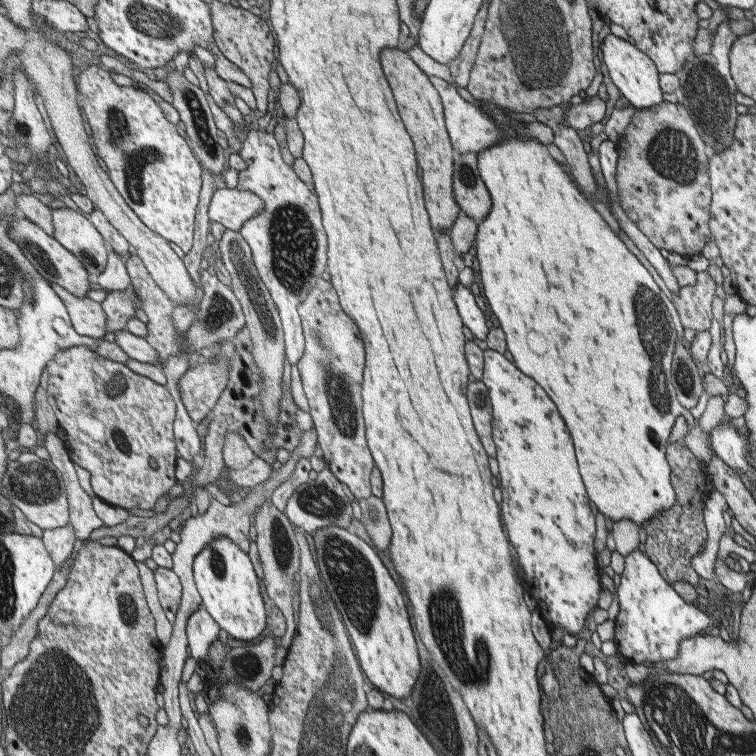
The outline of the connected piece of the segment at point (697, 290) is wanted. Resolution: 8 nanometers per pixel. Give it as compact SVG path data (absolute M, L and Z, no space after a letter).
M707 271L696 272L693 286L681 286L672 295L672 304L678 314L682 328L691 328L694 332L709 330L711 315L711 299L714 297L715 283Z

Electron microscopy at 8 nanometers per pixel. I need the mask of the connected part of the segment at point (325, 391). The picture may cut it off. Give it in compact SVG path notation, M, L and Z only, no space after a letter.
M327 278L317 280L314 288L304 296L303 302L297 305L296 313L303 334L303 352L296 367L301 374L302 390L323 461L337 481L349 488L355 499L369 498L369 475L374 464L366 446L362 400L359 398L365 366L360 330L342 311L336 292Z

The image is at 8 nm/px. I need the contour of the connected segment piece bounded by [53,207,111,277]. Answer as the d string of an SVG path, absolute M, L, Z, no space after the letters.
M68 207L55 209L53 235L83 263L91 276L105 272L111 248L88 214L83 216Z

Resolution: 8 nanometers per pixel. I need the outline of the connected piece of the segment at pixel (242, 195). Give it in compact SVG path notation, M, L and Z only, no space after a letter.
M217 189L207 207L208 220L237 231L264 208L264 201L249 190Z

